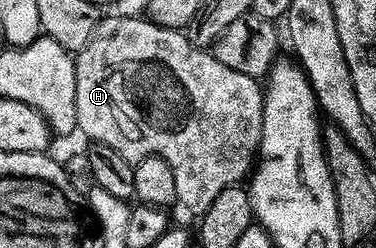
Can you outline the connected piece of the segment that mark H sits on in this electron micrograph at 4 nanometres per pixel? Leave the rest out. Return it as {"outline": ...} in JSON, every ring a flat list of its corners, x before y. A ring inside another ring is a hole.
{"outline":[[103,16,98,22,98,30,94,33,94,38,90,40,83,49,77,50,74,57,76,67,76,119,78,129,86,132,90,136,91,142,100,141,108,143,124,159,131,163,143,161,146,157,163,157,172,167,172,175,176,178,177,204,183,205,190,213,201,215,208,211,212,205,212,199,224,191,224,187,230,187,247,180,248,174,253,170,258,156,258,144,262,138,262,94,263,86,257,80,244,71,236,71,232,67,224,67,220,59,216,59,213,52,205,48,199,48,189,40,187,34,179,29,168,29,157,25,154,21,141,17,106,17]]}

